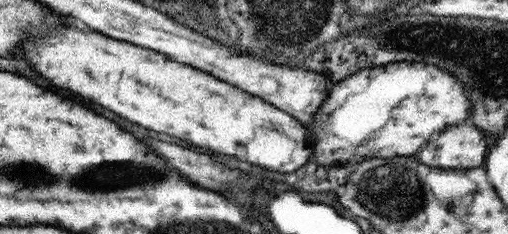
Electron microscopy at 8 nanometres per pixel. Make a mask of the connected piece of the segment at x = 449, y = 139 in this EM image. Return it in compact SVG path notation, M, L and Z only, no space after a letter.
M472 122L449 127L421 151L419 161L436 169L471 169L483 165L487 141Z

